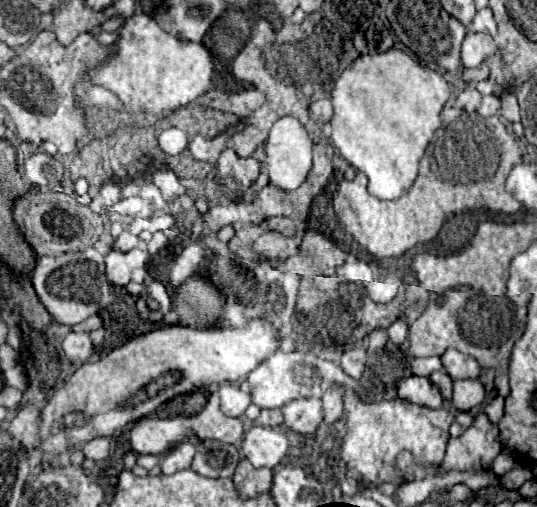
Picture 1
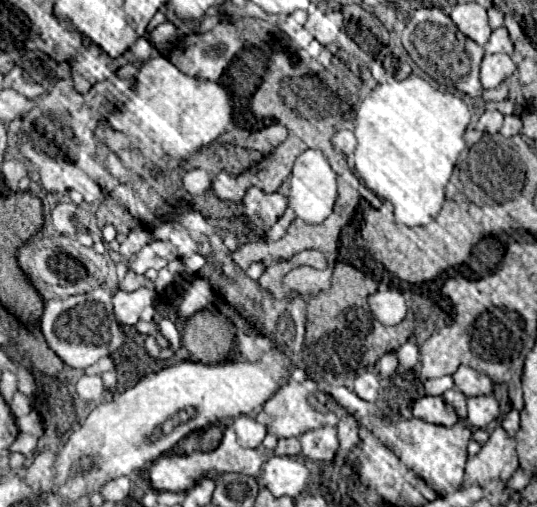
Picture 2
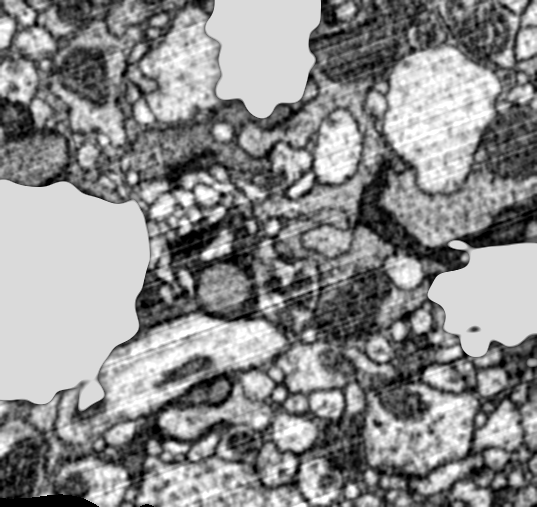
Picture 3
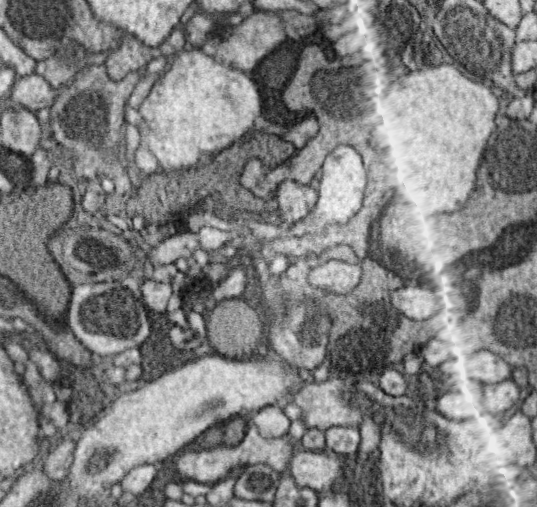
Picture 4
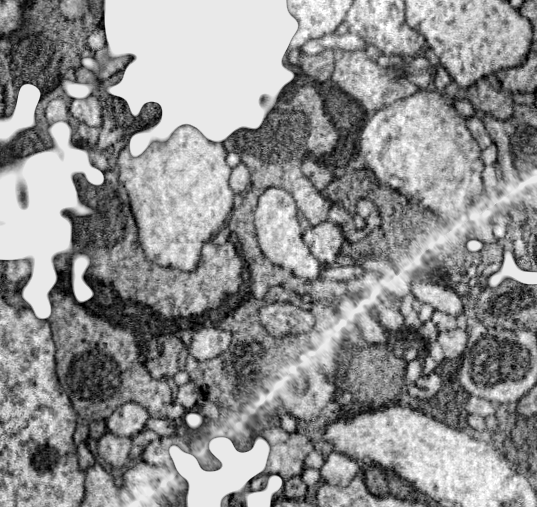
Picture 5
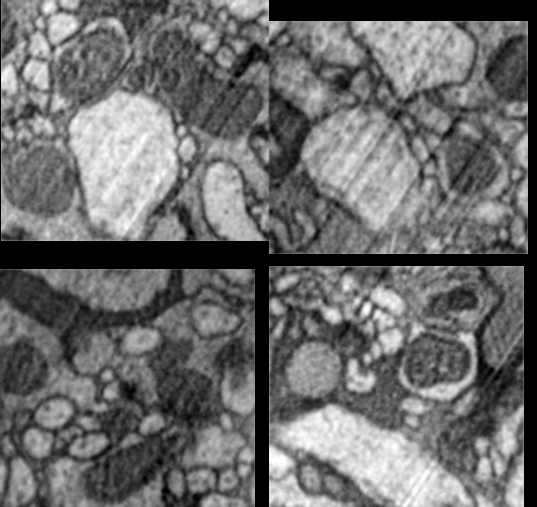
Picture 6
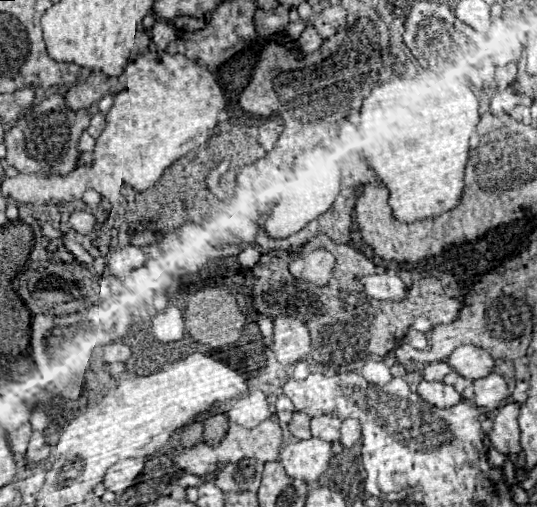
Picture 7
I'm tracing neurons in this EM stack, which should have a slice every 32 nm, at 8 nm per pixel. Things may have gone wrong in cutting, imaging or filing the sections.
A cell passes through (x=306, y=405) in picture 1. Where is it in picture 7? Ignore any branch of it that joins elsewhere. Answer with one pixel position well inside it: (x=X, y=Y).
(x=327, y=428)

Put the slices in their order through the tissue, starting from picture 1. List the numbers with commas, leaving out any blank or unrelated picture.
1, 2, 3, 4, 5, 6, 7

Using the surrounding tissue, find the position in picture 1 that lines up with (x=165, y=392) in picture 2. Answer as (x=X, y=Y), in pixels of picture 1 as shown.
(x=152, y=355)

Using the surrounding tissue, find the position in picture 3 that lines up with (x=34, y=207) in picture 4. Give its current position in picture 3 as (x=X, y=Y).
(x=29, y=158)

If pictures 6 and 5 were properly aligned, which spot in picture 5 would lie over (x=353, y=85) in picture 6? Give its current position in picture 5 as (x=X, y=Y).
(x=411, y=74)

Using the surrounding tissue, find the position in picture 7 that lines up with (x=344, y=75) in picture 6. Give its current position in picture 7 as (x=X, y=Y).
(x=179, y=23)

